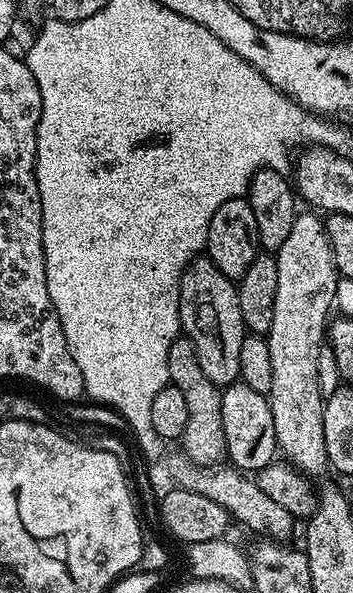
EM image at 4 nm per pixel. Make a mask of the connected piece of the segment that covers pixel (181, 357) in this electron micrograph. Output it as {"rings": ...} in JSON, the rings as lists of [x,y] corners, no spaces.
{"rings":[[[184,334],[178,335],[167,350],[167,370],[169,383],[183,393],[187,401],[187,430],[183,430],[179,441],[184,459],[198,466],[217,466],[226,459],[225,439],[223,438],[223,416],[221,406],[222,389],[212,384],[199,366],[196,348]]]}

